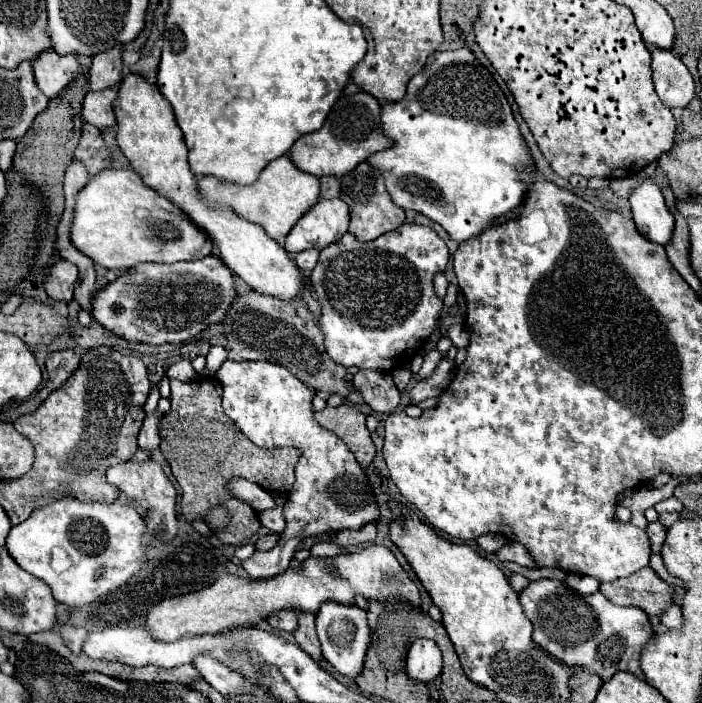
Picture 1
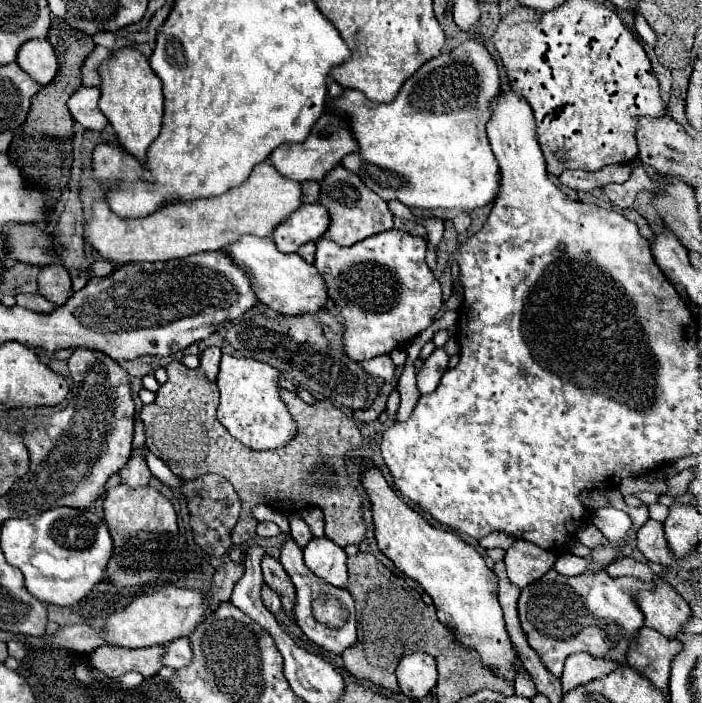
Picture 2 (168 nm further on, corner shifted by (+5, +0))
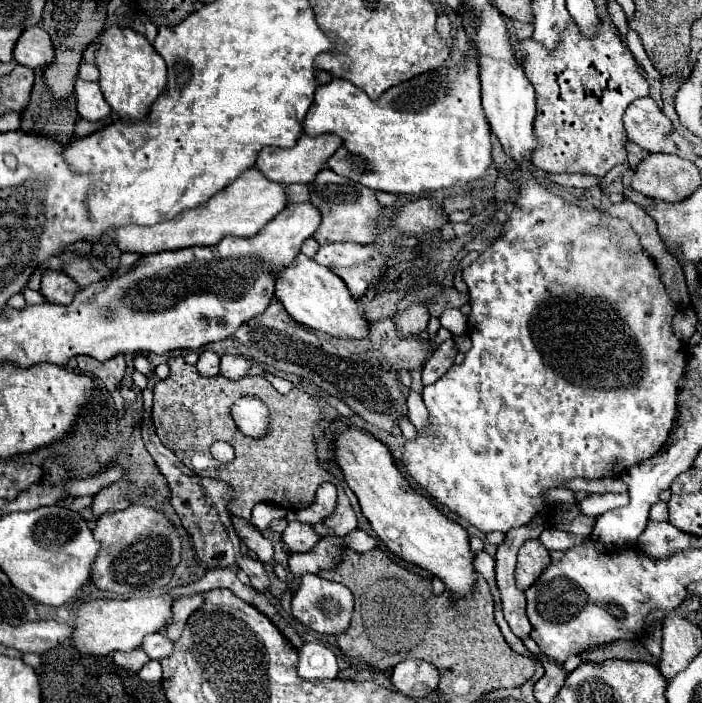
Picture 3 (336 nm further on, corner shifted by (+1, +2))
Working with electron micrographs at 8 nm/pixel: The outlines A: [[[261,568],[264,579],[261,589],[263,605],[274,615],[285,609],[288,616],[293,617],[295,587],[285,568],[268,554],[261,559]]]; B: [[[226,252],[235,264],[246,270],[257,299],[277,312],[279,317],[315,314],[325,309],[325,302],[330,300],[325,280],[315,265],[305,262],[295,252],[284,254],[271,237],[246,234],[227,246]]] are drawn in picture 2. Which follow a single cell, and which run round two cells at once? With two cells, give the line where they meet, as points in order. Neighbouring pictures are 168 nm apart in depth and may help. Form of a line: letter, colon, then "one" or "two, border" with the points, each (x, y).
A: two, border (264, 583), (276, 593), (282, 608)
B: one

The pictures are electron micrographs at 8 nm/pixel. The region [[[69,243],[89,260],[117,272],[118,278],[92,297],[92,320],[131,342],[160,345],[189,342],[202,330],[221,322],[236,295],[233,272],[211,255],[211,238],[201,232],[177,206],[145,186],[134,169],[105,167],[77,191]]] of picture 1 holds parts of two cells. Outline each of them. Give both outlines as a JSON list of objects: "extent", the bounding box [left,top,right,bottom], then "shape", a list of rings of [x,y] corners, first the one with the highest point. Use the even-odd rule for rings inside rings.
[{"extent":[69,167,211,273],"shape":[[[105,167],[77,191],[69,243],[89,260],[117,273],[143,263],[170,264],[211,255],[211,238],[201,232],[177,206],[145,186],[134,169]]]},{"extent":[92,255,236,345],"shape":[[[214,255],[194,261],[180,261],[170,264],[143,263],[117,274],[115,282],[109,283],[92,297],[92,320],[104,328],[131,342],[160,345],[164,343],[189,342],[198,338],[202,330],[221,322],[222,317],[236,295],[233,272]]]}]

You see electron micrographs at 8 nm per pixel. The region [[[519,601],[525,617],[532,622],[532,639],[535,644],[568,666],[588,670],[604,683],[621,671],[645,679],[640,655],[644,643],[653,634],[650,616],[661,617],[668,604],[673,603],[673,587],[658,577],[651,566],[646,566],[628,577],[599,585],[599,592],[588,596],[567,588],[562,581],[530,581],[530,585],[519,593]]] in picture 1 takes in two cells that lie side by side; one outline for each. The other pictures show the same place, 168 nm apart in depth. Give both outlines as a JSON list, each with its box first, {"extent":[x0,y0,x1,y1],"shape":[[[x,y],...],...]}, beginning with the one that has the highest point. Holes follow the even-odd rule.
[{"extent":[599,566,673,618],"shape":[[[651,566],[615,582],[599,585],[599,592],[612,604],[637,606],[649,616],[658,618],[668,604],[673,603],[673,587],[658,577]]]},{"extent":[519,580,653,683],"shape":[[[537,580],[519,593],[525,617],[532,622],[532,639],[548,654],[568,666],[595,674],[604,683],[621,671],[645,679],[640,666],[644,643],[653,634],[649,614],[632,605],[609,602],[601,592],[583,596],[567,588],[562,581]]]}]

